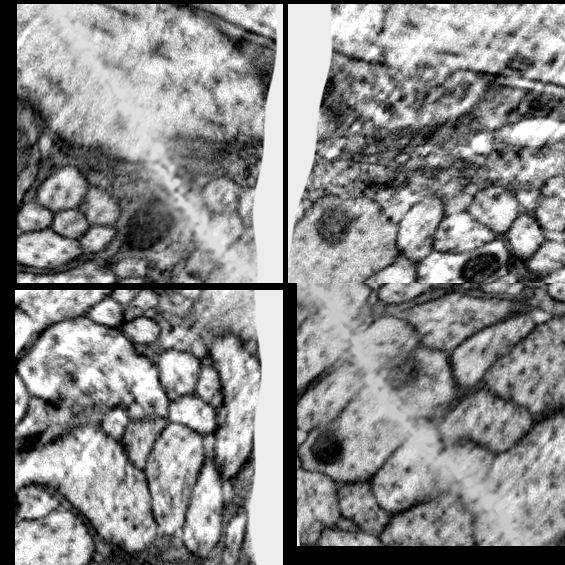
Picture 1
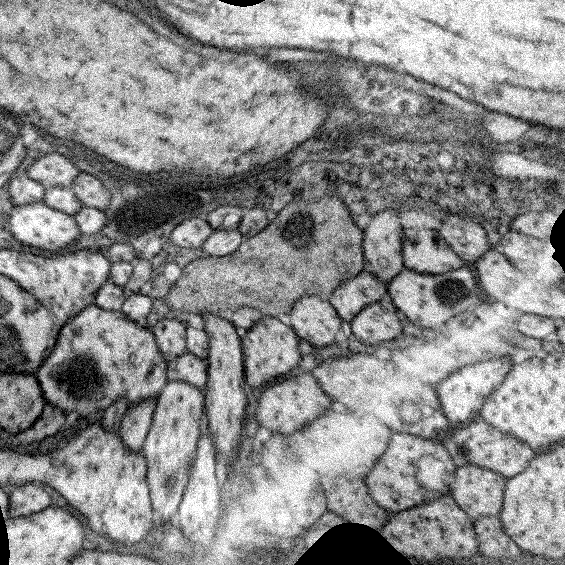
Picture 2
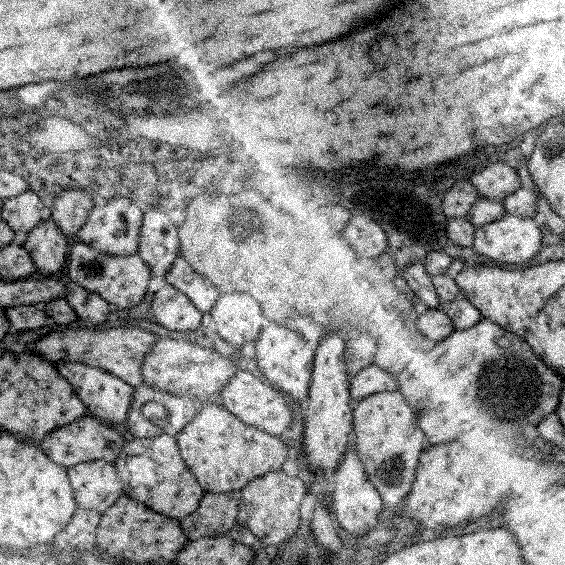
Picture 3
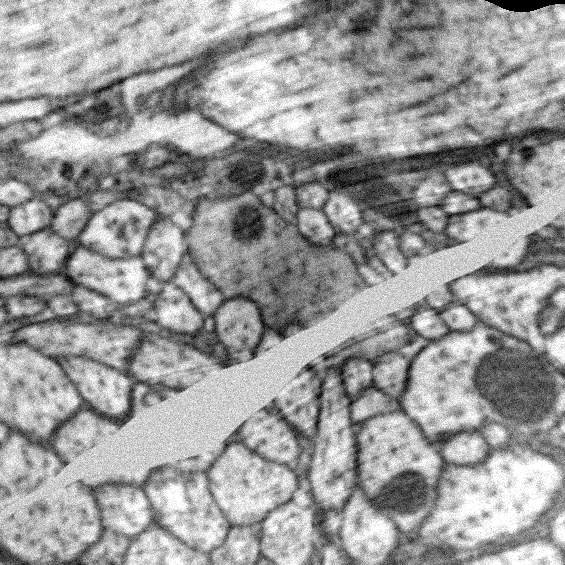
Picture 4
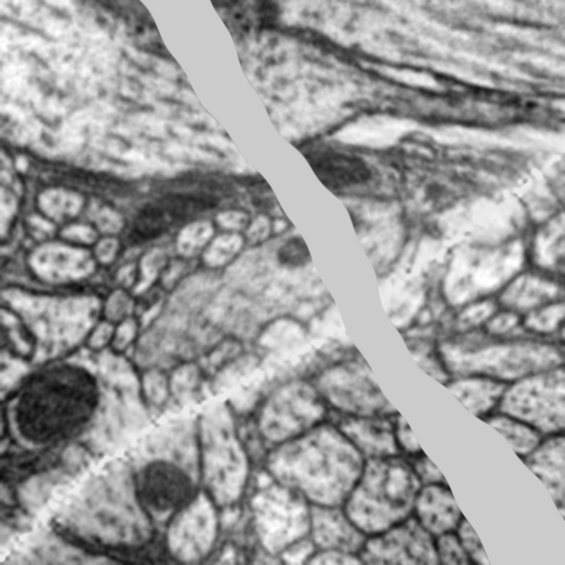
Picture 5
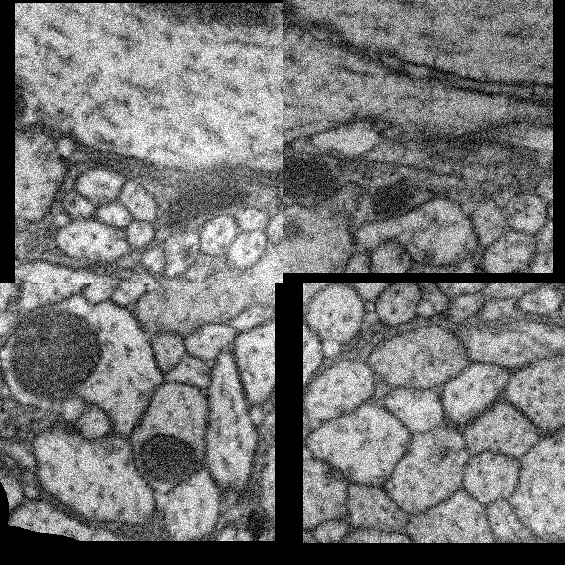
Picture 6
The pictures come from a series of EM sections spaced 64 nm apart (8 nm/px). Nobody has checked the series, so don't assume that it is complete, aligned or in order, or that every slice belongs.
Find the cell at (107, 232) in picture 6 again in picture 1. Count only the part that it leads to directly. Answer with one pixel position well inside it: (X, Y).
(41, 249)

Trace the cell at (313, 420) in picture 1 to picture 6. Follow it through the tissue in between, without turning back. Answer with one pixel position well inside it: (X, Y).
(344, 385)

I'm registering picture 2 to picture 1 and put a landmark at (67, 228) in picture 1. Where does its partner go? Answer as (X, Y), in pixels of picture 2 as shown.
(55, 201)

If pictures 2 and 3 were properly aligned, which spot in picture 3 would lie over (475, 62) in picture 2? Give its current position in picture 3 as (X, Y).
(79, 39)

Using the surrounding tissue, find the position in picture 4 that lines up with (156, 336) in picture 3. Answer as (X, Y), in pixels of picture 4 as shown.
(155, 334)

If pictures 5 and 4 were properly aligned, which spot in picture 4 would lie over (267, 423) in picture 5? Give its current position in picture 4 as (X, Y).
(286, 446)

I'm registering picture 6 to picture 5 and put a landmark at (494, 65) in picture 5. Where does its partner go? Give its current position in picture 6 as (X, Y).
(477, 52)

